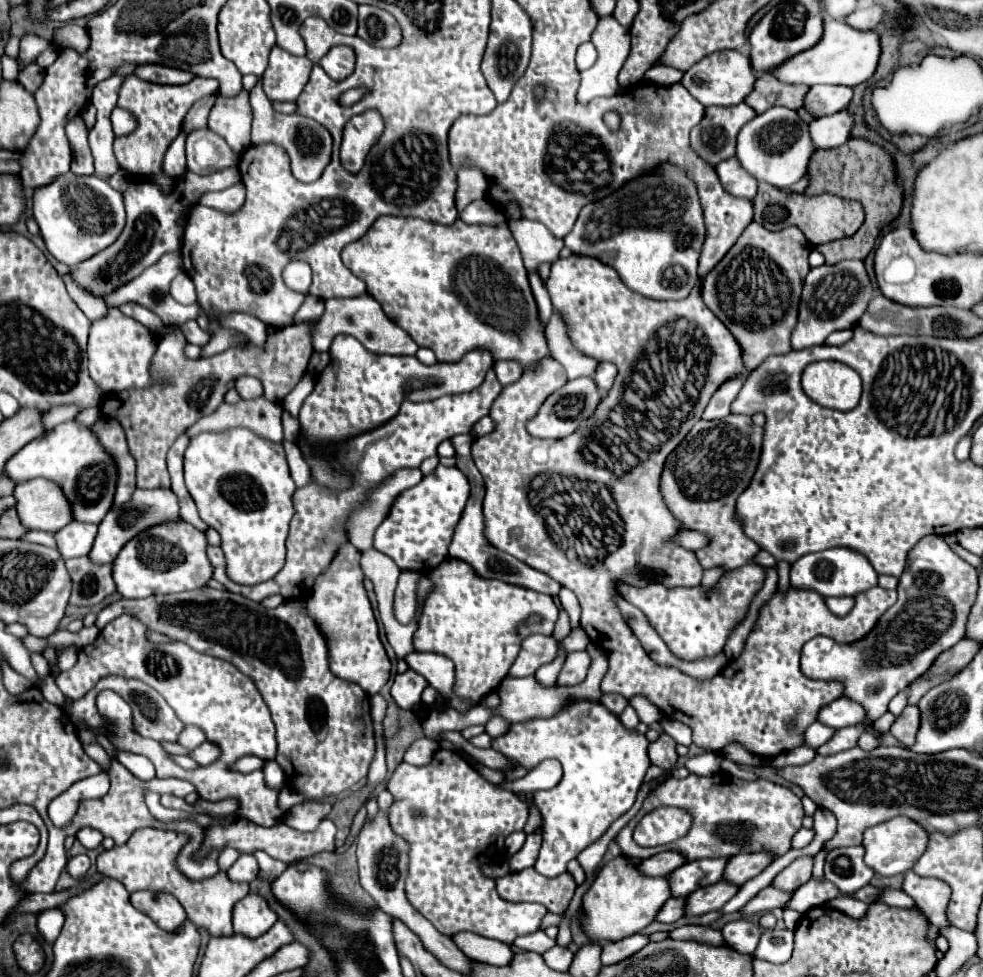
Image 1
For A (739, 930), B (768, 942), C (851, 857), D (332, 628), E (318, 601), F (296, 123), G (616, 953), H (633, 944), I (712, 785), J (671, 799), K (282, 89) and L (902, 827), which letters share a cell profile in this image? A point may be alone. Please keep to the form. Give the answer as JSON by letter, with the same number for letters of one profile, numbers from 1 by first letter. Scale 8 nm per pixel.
{"A":1,"B":2,"C":3,"D":4,"E":4,"F":5,"G":6,"H":6,"I":7,"J":7,"K":8,"L":9}

